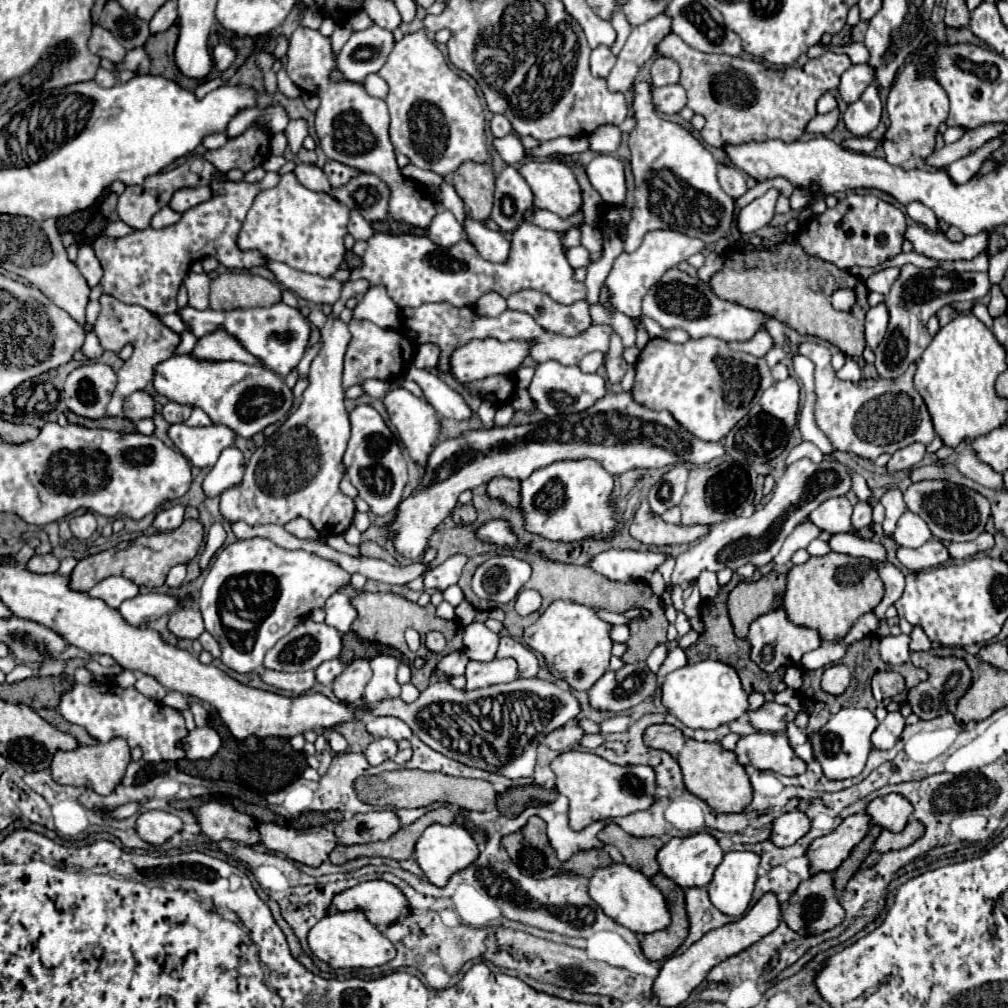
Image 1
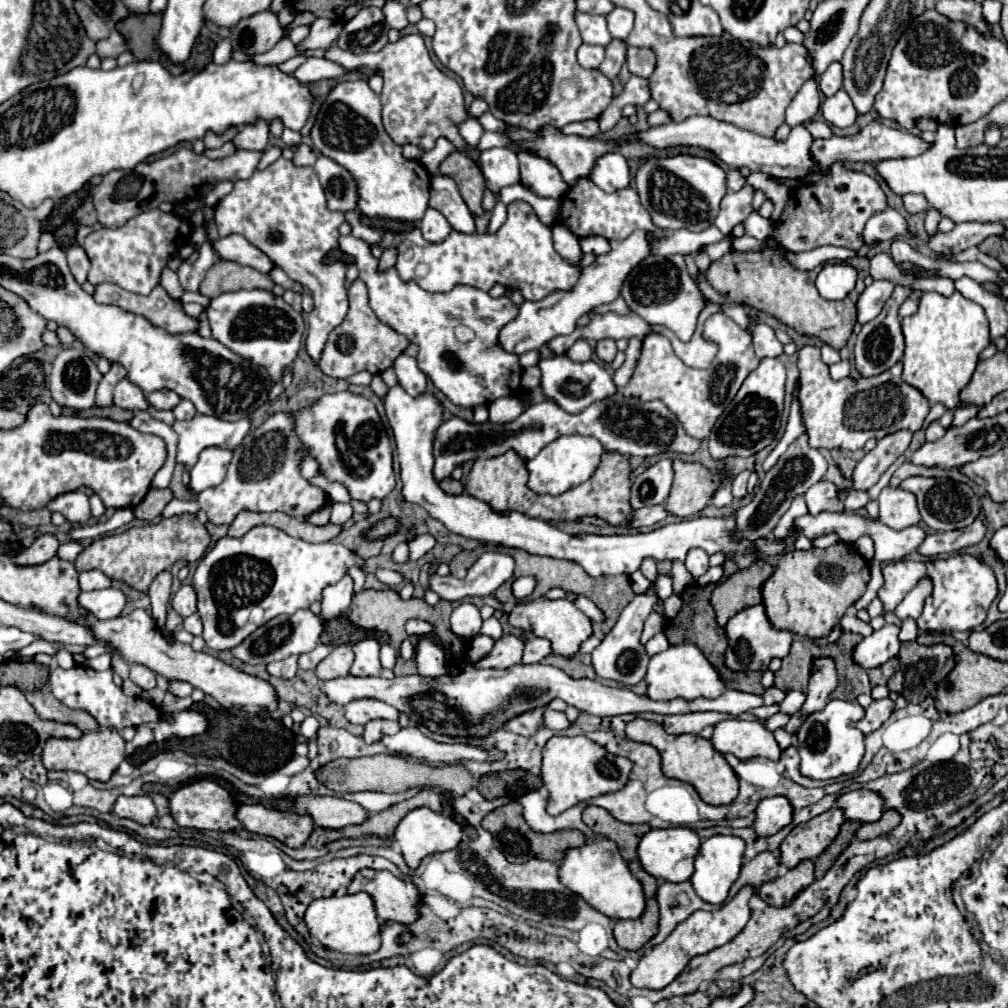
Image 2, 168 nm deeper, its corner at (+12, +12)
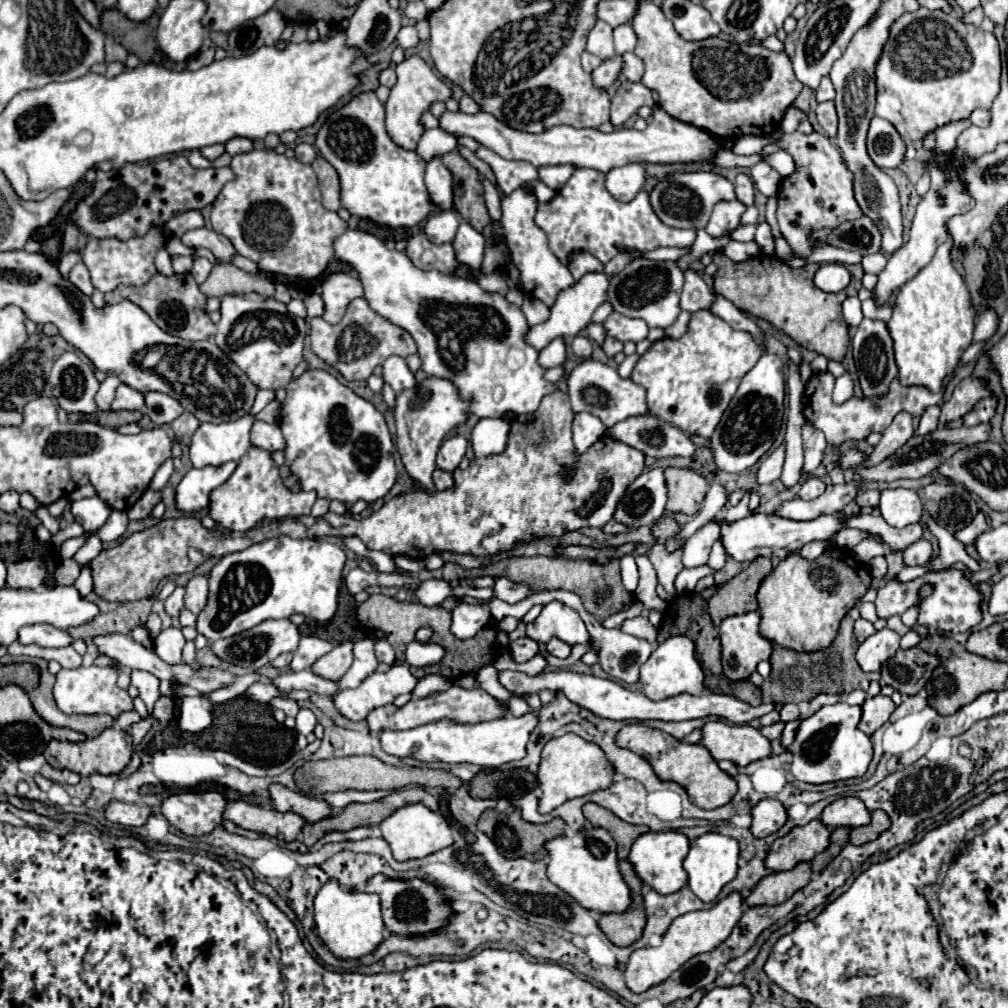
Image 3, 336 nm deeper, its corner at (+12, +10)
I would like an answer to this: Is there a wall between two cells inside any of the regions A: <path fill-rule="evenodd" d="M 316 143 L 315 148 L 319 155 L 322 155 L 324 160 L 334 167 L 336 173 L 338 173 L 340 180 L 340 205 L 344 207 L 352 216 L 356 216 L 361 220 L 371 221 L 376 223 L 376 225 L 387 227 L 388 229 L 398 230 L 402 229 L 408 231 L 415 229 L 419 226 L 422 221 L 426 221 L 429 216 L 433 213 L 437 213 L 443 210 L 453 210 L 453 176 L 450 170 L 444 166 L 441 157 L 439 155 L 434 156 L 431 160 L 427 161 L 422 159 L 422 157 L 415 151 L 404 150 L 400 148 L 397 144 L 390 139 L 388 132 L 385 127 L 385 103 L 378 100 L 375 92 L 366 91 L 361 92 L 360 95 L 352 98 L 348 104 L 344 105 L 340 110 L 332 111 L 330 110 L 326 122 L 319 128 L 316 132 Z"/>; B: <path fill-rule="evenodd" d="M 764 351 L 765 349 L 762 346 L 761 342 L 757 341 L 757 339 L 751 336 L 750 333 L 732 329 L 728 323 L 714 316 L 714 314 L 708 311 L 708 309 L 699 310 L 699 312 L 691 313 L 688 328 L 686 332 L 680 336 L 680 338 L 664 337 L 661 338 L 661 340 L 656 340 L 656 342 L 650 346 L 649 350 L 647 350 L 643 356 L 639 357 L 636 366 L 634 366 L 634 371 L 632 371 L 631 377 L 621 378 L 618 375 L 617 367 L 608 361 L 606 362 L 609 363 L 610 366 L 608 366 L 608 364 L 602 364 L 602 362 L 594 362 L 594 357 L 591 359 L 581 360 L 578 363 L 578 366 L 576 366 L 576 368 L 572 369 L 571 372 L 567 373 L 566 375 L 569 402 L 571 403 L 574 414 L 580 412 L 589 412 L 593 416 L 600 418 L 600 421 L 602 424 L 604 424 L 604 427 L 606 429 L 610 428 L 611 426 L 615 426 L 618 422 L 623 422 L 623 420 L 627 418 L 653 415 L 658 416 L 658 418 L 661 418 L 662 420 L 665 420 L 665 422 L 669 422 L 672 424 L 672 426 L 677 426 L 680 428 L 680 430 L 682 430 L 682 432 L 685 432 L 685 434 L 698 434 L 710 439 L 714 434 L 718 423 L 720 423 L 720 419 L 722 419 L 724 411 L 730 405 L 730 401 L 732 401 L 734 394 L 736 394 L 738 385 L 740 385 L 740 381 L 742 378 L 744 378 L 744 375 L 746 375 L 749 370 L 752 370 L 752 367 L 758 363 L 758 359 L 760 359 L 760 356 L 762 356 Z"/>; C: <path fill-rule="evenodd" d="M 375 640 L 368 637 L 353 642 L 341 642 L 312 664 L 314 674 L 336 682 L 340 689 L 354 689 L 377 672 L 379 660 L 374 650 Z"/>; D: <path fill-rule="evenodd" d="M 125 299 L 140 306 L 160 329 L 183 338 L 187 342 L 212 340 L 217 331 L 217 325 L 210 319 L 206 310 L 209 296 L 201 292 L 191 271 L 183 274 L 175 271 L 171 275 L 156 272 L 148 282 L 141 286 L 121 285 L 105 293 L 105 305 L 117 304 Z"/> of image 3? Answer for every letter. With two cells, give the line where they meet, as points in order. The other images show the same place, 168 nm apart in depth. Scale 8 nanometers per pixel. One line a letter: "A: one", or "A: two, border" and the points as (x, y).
A: two, border (427, 161), (424, 167), (423, 179), (429, 197), (437, 211)
B: two, border (631, 377), (633, 381), (637, 382), (645, 390), (647, 407), (651, 414)
C: two, border (353, 643), (351, 663), (337, 683)
D: one

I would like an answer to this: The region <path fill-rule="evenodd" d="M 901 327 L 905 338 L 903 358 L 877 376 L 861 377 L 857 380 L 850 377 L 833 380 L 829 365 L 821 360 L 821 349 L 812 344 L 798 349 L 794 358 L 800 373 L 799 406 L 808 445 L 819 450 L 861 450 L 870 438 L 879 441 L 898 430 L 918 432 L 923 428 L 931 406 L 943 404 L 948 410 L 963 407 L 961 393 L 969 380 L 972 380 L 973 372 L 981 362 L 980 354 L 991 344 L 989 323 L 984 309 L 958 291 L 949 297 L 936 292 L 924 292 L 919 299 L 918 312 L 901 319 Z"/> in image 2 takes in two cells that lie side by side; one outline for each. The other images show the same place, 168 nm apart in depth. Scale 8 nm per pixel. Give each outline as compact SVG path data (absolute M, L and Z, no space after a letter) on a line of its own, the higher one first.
M958 291L949 297L924 292L918 312L901 319L901 327L905 338L902 380L922 392L931 406L943 404L948 410L963 407L961 393L981 362L980 354L991 344L984 309Z
M812 344L795 353L799 377L799 406L807 434L808 445L815 449L863 449L870 438L882 440L898 430L918 432L931 408L927 398L902 380L903 364L898 361L892 368L877 376L833 380L829 365L821 360L821 349Z

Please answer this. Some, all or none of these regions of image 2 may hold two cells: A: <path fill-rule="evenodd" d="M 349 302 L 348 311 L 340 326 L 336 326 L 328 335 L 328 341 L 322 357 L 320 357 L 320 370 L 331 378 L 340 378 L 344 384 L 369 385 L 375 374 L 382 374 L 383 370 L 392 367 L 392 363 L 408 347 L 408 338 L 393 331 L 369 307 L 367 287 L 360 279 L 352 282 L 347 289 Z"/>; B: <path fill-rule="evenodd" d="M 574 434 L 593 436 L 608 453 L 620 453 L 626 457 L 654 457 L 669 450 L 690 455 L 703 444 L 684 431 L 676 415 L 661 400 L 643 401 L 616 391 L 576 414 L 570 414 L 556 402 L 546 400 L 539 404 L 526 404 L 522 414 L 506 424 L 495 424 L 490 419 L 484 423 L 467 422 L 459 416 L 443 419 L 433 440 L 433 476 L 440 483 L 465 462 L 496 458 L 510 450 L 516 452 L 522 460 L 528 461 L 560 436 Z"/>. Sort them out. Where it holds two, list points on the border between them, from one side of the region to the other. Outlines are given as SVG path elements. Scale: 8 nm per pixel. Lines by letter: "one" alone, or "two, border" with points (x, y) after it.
A: two, border (372, 375), (366, 370), (358, 371), (352, 373), (343, 381)
B: one

